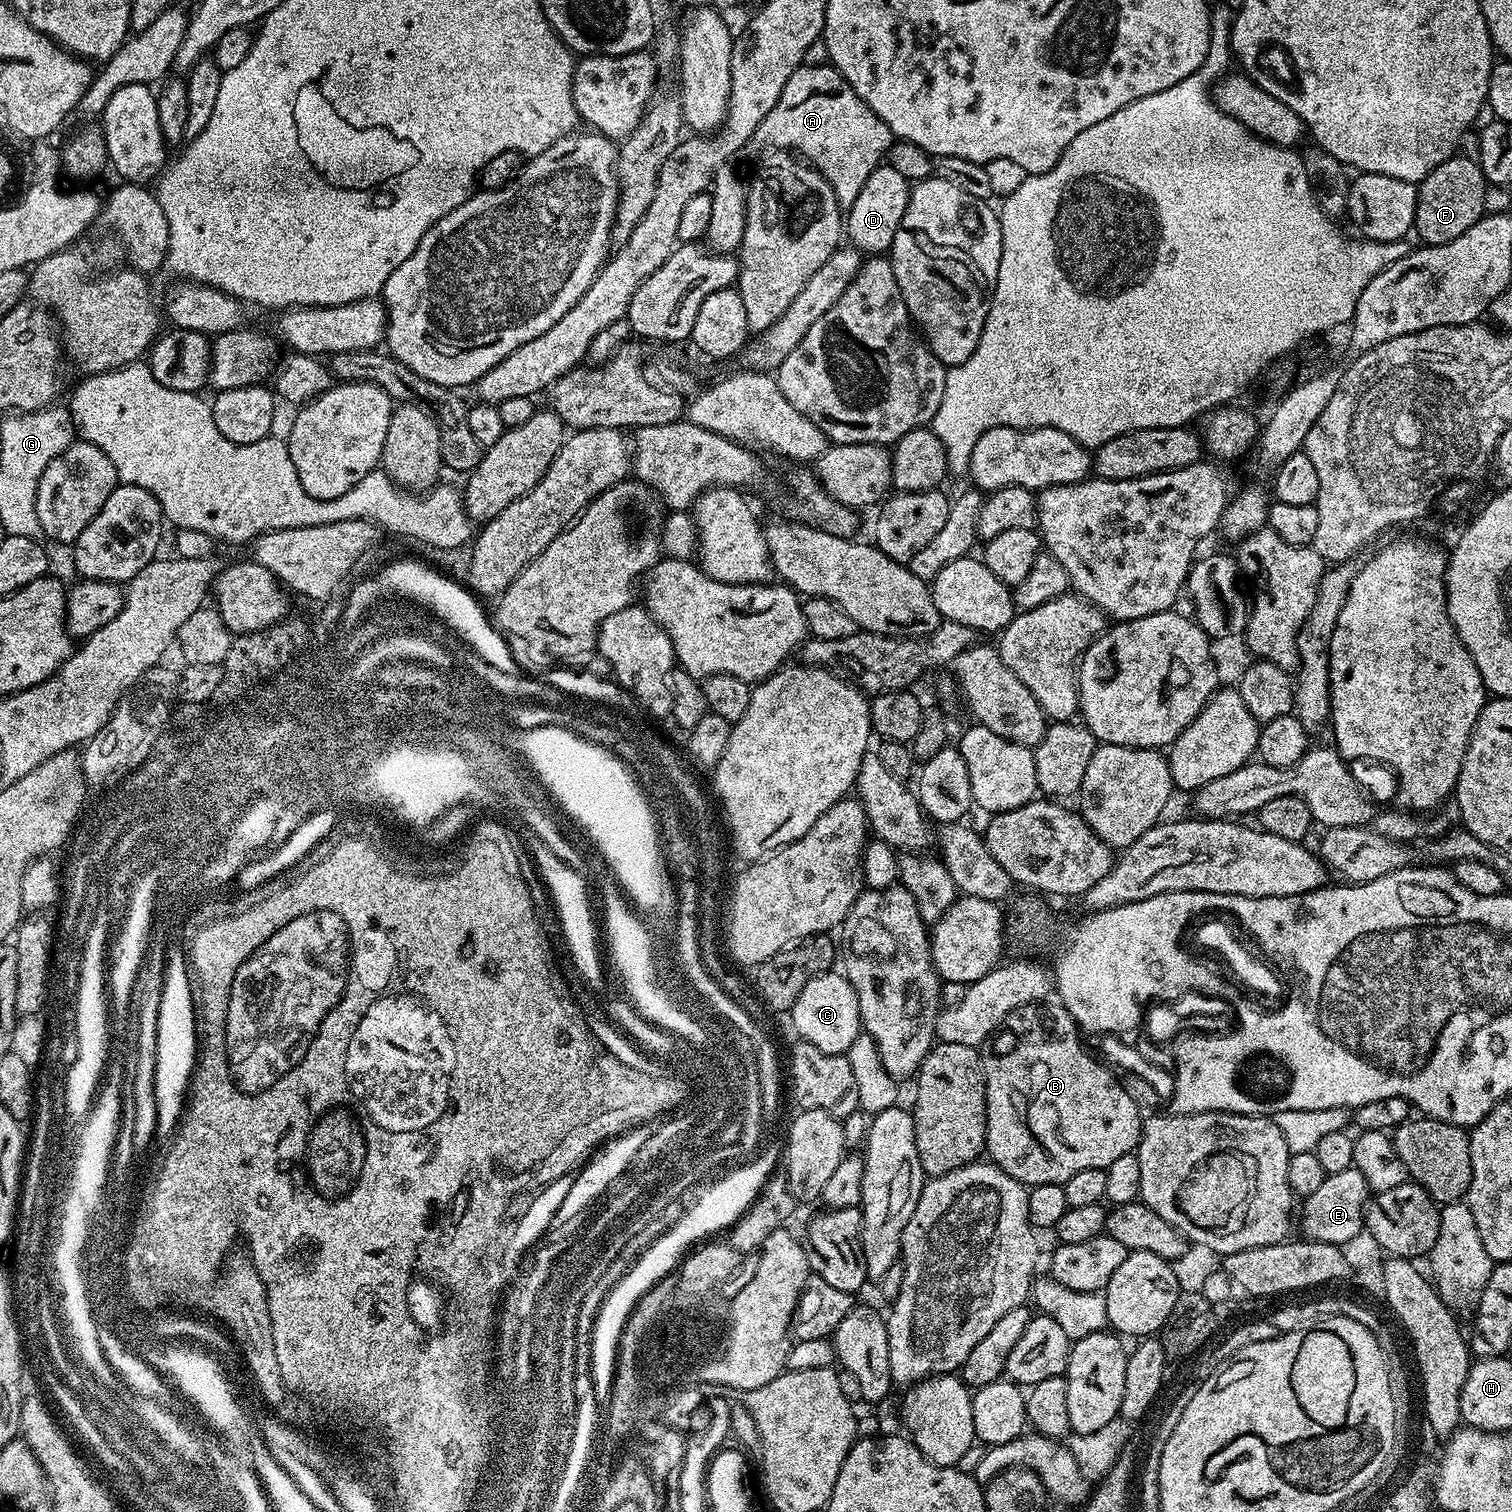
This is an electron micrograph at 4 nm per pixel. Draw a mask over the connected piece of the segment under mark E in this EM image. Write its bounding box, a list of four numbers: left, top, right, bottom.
[1298,1167,1370,1246]

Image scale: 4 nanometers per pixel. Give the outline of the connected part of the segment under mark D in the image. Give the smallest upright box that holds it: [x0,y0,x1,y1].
[846,162,910,254]

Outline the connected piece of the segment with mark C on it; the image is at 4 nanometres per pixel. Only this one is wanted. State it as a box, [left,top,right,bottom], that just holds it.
[792,970,862,1056]

